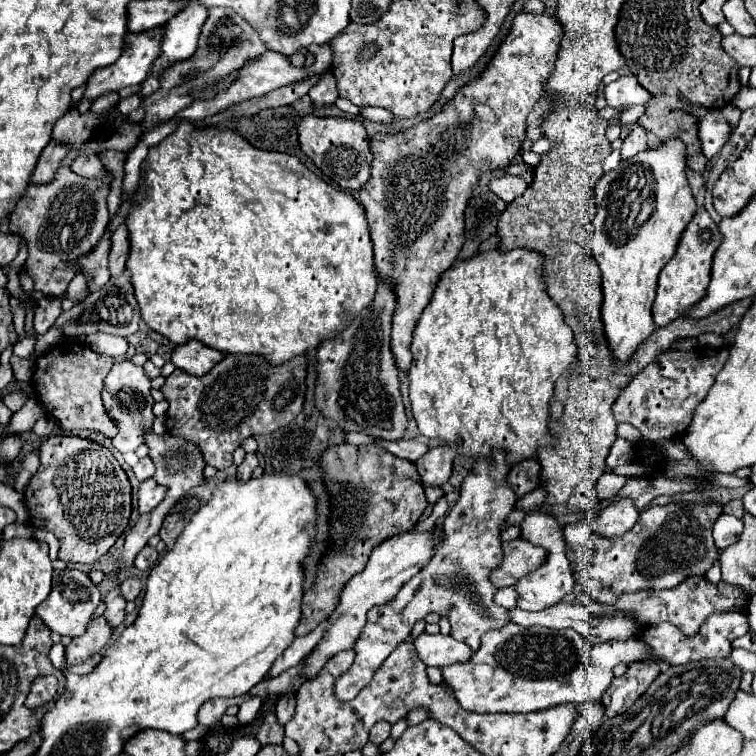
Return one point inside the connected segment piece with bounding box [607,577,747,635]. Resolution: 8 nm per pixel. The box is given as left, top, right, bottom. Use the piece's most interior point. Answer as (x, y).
(689, 604)

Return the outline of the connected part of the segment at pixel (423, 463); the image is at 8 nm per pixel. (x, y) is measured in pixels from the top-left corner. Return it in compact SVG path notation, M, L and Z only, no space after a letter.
M445 443L429 449L423 457L417 459L417 471L421 475L423 485L441 485L449 481L453 459L459 455L457 443Z

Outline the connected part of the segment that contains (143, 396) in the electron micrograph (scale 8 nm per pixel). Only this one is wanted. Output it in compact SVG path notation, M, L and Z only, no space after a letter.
M121 361L111 367L111 371L105 377L103 387L103 405L109 413L109 417L119 425L119 435L113 439L113 447L121 453L135 451L139 445L143 445L143 433L151 429L153 425L153 397L151 397L151 383L145 375L143 367L133 365L131 361Z

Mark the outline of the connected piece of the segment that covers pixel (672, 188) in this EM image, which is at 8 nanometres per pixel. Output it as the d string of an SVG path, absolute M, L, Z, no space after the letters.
M677 139L665 141L659 149L647 149L627 161L621 161L617 169L605 173L595 189L597 217L593 221L595 233L591 235L591 251L601 269L601 321L607 345L611 347L613 359L623 363L629 361L635 349L655 331L651 317L651 305L655 299L659 271L673 257L679 237L691 217L695 215L695 199L685 179L685 145Z

